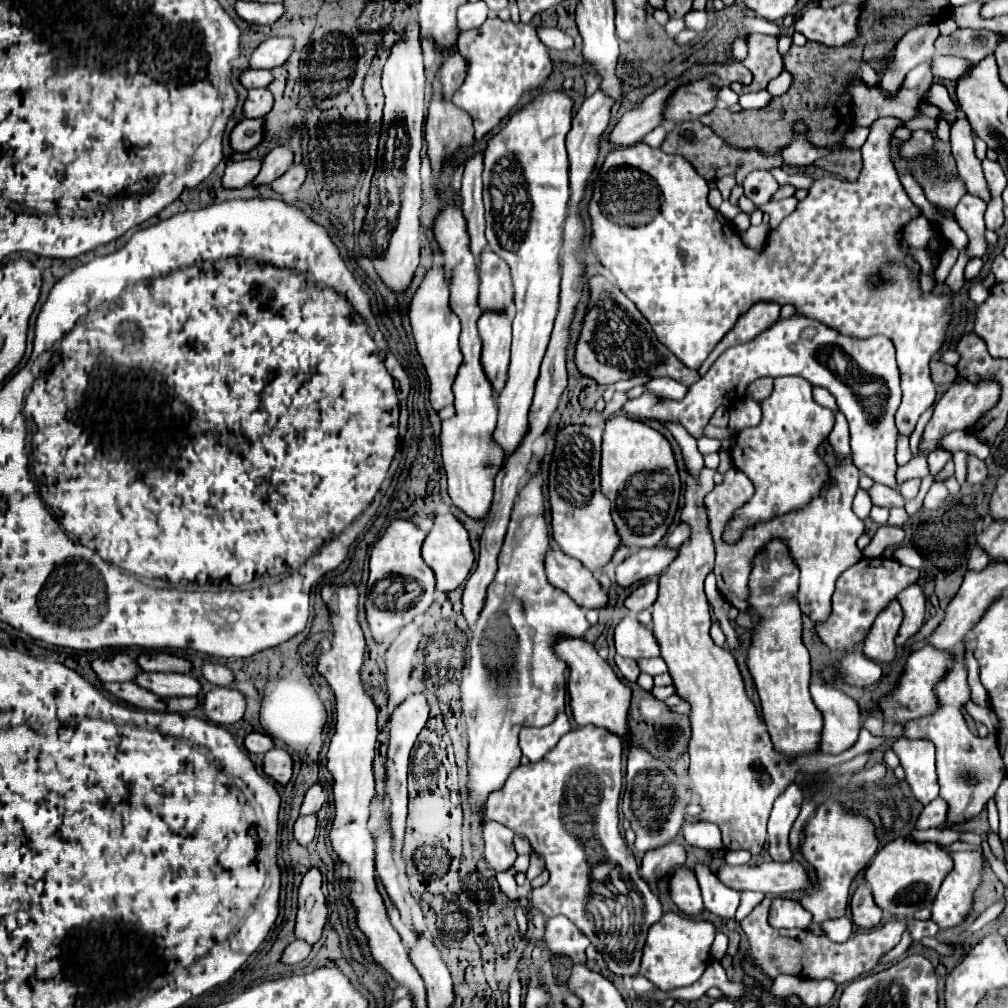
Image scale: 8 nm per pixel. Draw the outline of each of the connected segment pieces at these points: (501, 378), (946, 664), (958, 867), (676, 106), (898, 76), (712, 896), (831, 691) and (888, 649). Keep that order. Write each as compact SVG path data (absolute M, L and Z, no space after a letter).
M509 305L506 313L488 313L484 311L478 329L482 339L482 367L488 375L494 395L500 395L504 381L508 379L508 361L510 361L510 341L512 341L512 321L515 305Z
M924 647L922 651L914 651L904 667L904 675L898 681L896 691L882 697L880 709L884 713L886 723L906 723L910 719L920 719L926 715L932 715L938 709L938 697L936 697L936 685L944 679L944 673L948 673L950 665L954 661L952 651L942 651L936 647Z
M972 845L966 851L954 851L952 859L954 859L954 869L944 879L944 883L942 883L936 899L932 903L932 921L936 921L936 925L940 929L960 927L968 919L968 915L972 911L972 905L974 905L974 893L982 885L984 867L988 863L986 851L982 849L982 845Z
M694 81L680 87L666 107L666 119L674 121L688 121L700 119L702 115L710 113L718 103L718 85L710 81Z
M918 25L900 39L896 47L896 61L884 71L880 79L880 87L884 89L884 93L894 95L900 89L904 75L912 67L928 61L934 55L934 39L938 35L938 25Z
M696 865L696 877L702 889L704 907L722 919L732 919L740 903L740 893L726 887L706 865Z
M814 681L810 685L810 693L816 707L824 715L820 749L832 755L840 755L858 741L862 709L852 697L824 681Z
M894 599L874 621L872 631L864 641L864 655L878 663L892 663L896 657L896 635L902 625L902 607Z

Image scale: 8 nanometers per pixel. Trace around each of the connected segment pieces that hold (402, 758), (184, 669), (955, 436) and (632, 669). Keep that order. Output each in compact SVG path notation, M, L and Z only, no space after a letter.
M416 693L406 697L392 713L390 719L390 747L388 747L388 759L386 759L386 767L388 767L388 795L390 795L390 827L392 827L392 835L394 835L394 849L402 849L404 843L404 827L406 827L406 809L408 809L408 791L406 791L406 769L410 763L410 751L416 743L418 733L424 729L426 721L428 721L428 713L430 713L430 705L424 693Z
M146 651L138 657L138 665L144 671L174 671L174 673L188 673L192 671L192 663L184 657L160 653L160 651Z
M952 431L952 433L944 435L938 445L952 453L968 451L976 457L989 457L990 455L990 447L984 445L982 441L976 441L976 437L972 437L972 433L968 433L968 431Z
M616 655L616 665L618 665L618 669L622 671L622 675L626 679L636 679L642 673L640 667L638 667L638 663L634 659L624 659L624 657Z

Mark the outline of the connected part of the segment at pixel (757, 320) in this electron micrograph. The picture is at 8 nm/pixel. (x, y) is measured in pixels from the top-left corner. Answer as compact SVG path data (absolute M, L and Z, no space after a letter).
M756 303L752 305L750 311L746 311L738 323L734 325L734 329L714 347L714 351L708 355L708 359L702 363L702 367L698 369L700 375L704 375L712 363L730 347L734 345L742 345L742 343L748 343L752 341L752 337L758 337L760 333L764 333L764 329L772 327L780 317L780 305L774 305L774 303Z

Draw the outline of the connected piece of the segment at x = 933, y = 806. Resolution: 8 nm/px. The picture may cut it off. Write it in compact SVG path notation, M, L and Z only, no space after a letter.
M934 799L930 805L924 807L916 827L918 829L930 829L930 827L940 827L948 817L948 803L944 799Z

